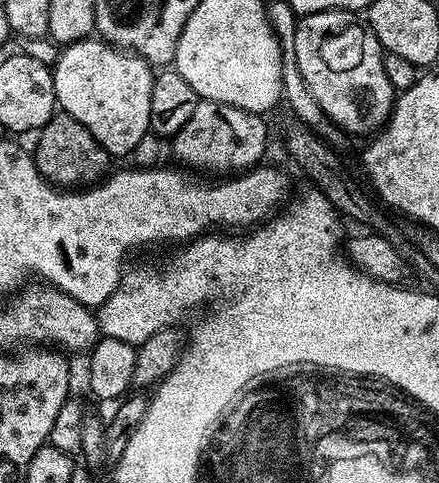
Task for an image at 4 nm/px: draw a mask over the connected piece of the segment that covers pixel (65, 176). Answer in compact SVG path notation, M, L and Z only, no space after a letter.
M52 115L51 120L39 128L37 138L39 140L36 141L35 147L33 146L35 167L48 183L69 189L74 185L85 185L98 180L108 170L107 150L99 144L97 137L93 137L93 133L89 133L89 129L85 129L85 125L81 125L81 121L77 121L72 115Z

